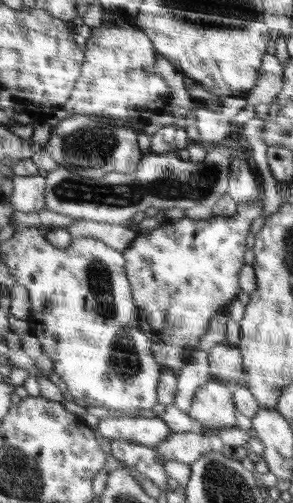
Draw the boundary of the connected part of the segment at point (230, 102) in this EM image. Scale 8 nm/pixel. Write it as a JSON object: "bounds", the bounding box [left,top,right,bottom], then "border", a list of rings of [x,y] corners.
{"bounds":[189,97,245,143],"border":[[[226,97],[222,103],[218,103],[218,109],[208,109],[205,105],[196,106],[192,110],[194,113],[190,112],[189,118],[198,128],[198,143],[216,143],[224,139],[228,133],[233,136],[236,132],[230,120],[238,116],[245,104],[245,98]]]}

